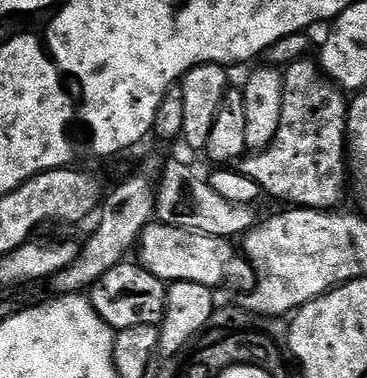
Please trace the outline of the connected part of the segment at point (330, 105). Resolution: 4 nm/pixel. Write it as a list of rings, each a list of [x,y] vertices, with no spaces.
[[[299,59],[286,69],[282,125],[276,140],[267,151],[249,154],[238,169],[258,181],[265,196],[273,195],[284,205],[331,211],[343,204],[344,182],[347,184],[350,179],[346,158],[350,103],[345,92],[324,74],[319,62],[310,60]]]

